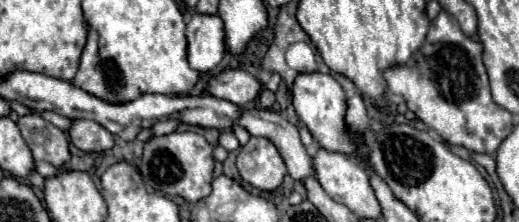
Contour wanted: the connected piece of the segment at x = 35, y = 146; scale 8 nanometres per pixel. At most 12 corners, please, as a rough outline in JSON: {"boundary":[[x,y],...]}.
{"boundary":[[40,114],[18,128],[36,160],[60,168],[70,158],[68,134]]}

